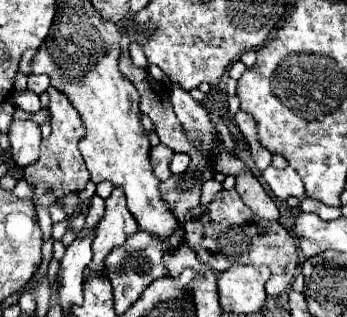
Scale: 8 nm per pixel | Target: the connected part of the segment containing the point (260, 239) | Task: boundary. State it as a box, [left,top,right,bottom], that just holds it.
[186,190,298,296]

